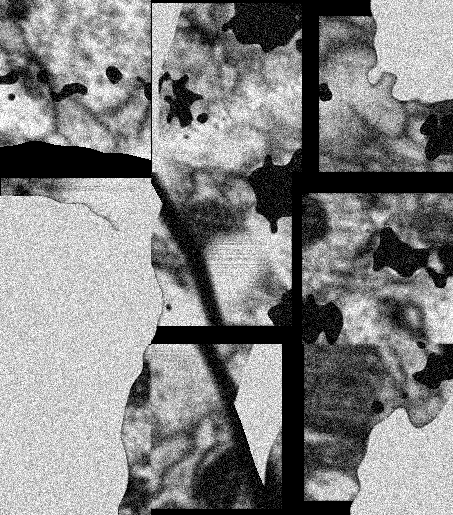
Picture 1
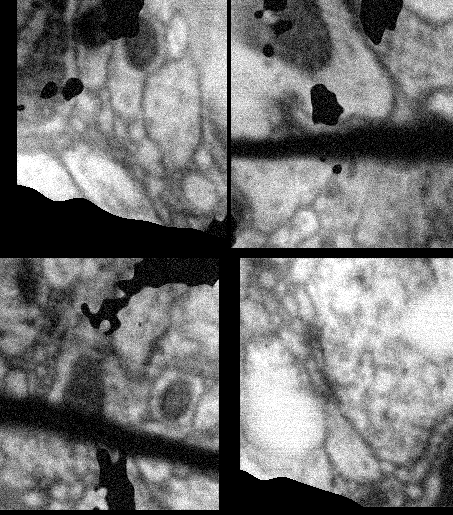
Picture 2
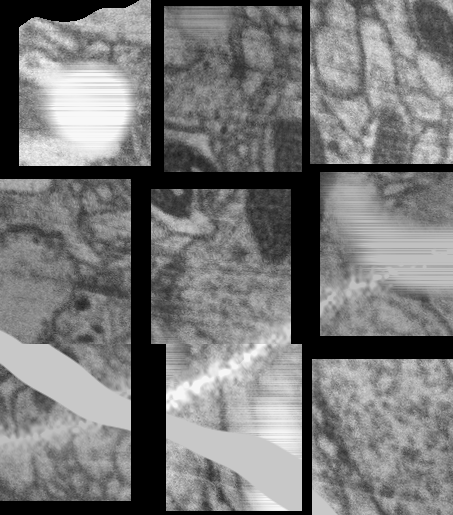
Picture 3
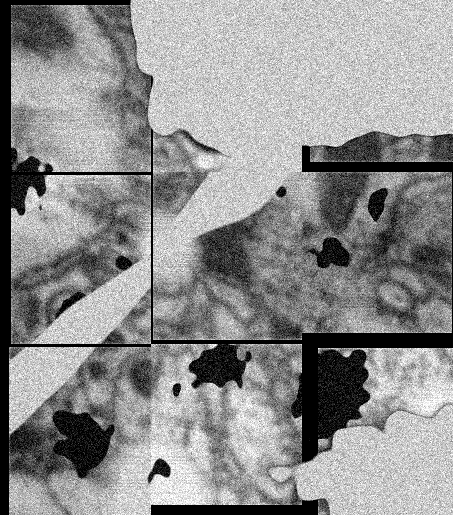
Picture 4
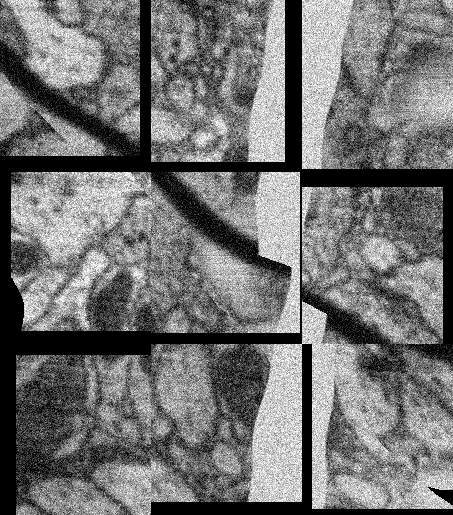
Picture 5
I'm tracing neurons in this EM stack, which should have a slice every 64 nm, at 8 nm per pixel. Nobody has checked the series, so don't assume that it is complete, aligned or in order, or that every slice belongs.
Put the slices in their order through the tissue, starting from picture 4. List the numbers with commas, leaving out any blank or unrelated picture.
4, 3, 2, 5, 1

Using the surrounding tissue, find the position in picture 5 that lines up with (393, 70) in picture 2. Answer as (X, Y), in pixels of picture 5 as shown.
(90, 34)

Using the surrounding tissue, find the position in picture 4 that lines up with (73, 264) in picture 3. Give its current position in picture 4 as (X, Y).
(115, 200)

